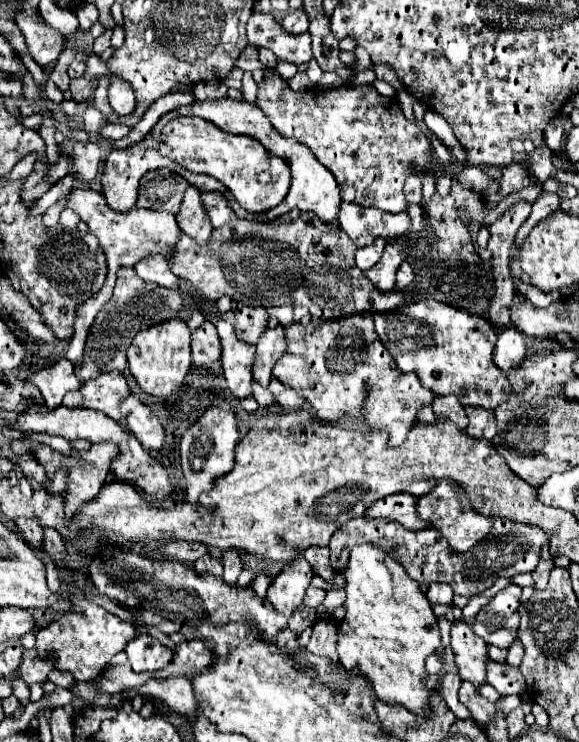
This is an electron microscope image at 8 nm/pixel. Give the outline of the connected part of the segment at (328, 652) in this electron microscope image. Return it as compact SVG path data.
M326 611L320 621L314 625L314 633L308 643L308 651L320 657L332 659L332 663L338 663L338 653L336 653L336 629L340 625L340 619L332 617L332 611Z

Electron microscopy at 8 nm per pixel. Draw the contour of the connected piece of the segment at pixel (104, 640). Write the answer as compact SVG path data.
M76 597L72 603L74 611L60 615L60 619L36 633L36 649L42 657L54 651L56 669L70 671L76 681L94 681L108 667L110 659L120 653L130 639L136 637L136 629L134 625L120 621L116 615L86 601L84 597Z

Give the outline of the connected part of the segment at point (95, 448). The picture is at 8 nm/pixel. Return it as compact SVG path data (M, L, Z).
M98 443L92 445L90 451L78 453L78 459L84 459L86 465L74 467L68 475L68 497L66 497L66 517L72 517L76 509L96 497L100 487L106 483L110 473L110 463L118 453L118 445Z

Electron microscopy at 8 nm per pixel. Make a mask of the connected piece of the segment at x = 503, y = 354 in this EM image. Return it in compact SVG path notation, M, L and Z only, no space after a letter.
M514 327L504 329L504 333L498 335L498 343L494 349L494 363L504 373L508 373L512 369L518 369L524 359L526 359L524 335Z

